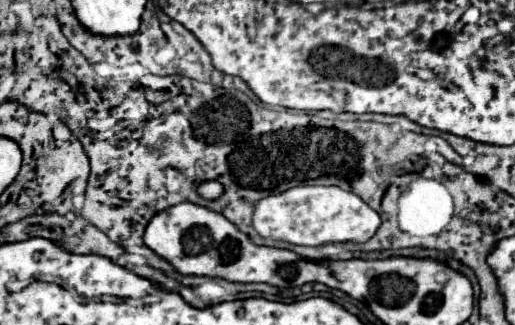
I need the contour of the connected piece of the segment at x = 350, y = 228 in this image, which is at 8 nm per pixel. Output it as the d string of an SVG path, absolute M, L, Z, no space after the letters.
M296 186L284 194L262 198L254 208L254 230L262 238L284 240L300 246L320 246L328 242L366 242L380 226L380 216L354 192L338 186Z

